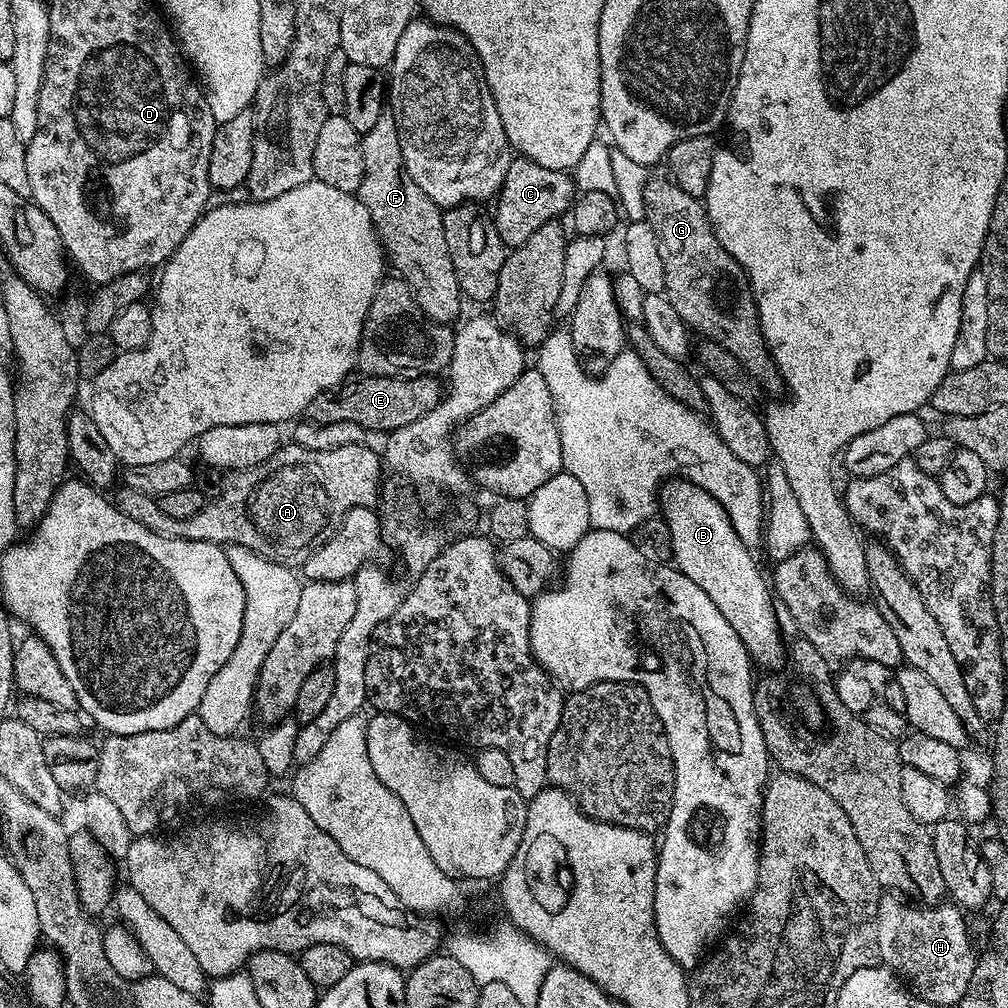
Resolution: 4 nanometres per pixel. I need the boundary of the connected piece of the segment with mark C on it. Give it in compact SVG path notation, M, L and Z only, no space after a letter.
M513 158L510 170L506 170L504 184L494 200L494 223L505 249L522 246L522 242L526 242L526 238L530 238L538 226L546 226L546 222L551 220L560 220L563 212L565 215L571 209L577 195L576 183L568 172L538 166L538 162L533 160Z

